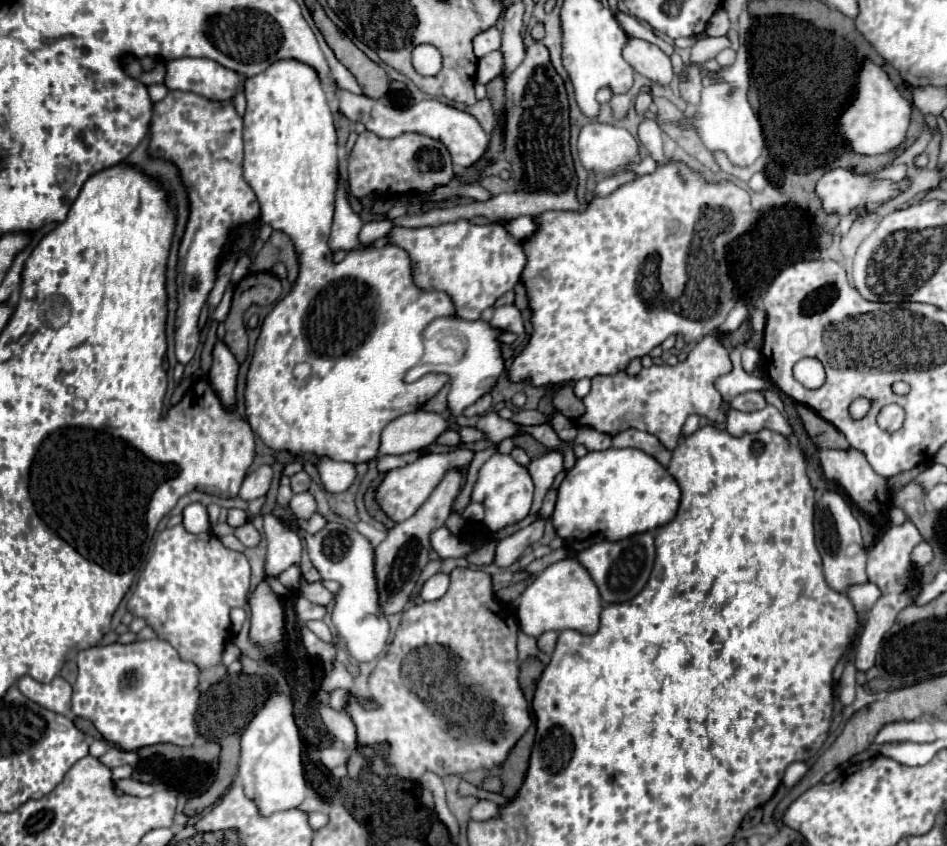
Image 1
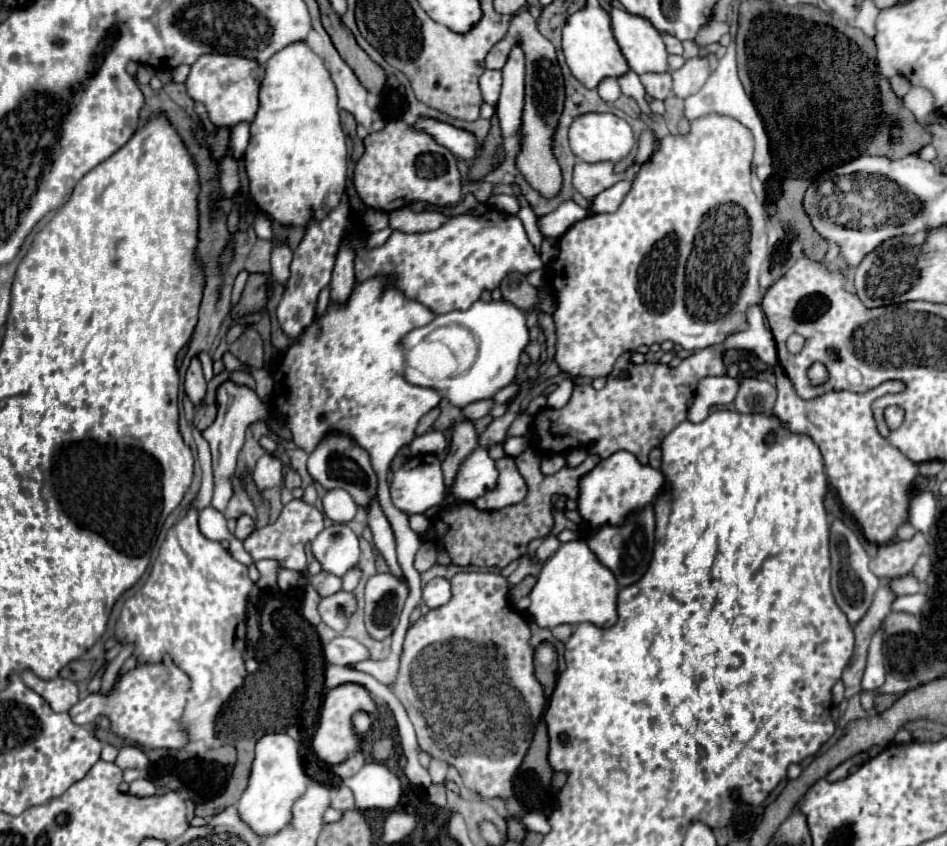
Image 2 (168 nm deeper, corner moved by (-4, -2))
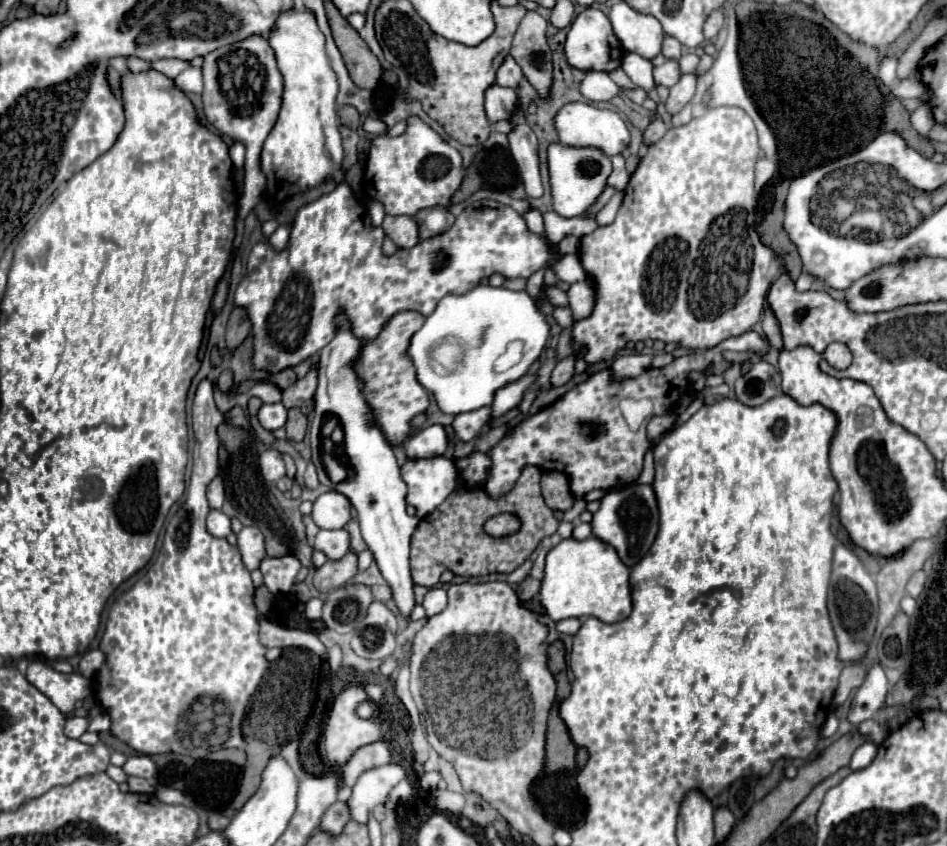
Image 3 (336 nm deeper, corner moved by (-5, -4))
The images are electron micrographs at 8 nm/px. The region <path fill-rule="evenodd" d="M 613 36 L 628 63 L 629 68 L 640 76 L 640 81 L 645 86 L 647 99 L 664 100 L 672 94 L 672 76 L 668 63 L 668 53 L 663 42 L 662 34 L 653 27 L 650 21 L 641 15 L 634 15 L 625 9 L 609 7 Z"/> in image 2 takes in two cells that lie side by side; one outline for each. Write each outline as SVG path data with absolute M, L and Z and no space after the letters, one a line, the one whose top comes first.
M609 7L609 12L613 36L631 70L639 76L670 72L662 34L647 18L619 8Z
M671 72L665 73L645 73L640 76L640 81L645 86L647 99L659 99L663 104L664 100L672 94Z

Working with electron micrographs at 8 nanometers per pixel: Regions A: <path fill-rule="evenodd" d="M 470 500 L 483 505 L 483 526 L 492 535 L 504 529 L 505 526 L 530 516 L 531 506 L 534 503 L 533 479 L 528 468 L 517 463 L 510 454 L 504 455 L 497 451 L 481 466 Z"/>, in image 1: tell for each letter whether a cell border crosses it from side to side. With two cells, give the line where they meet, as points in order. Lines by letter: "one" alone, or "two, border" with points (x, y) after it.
A: one

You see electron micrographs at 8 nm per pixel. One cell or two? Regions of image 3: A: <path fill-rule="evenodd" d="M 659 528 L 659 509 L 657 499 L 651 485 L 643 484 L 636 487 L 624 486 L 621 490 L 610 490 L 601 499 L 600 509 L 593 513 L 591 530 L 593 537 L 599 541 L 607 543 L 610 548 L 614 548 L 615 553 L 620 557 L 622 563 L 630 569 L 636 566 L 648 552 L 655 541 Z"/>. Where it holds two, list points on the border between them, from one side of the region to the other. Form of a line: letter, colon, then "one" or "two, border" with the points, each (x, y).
A: one

